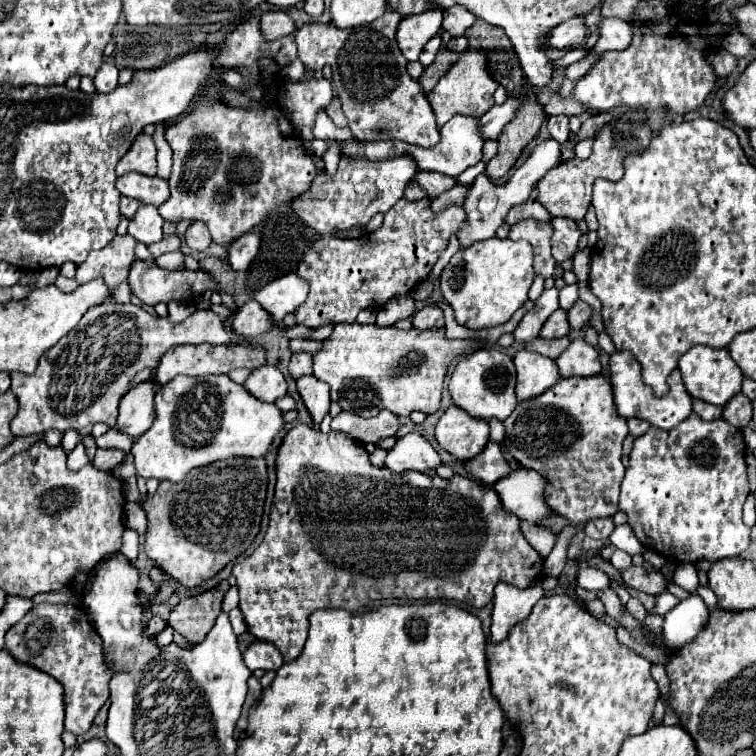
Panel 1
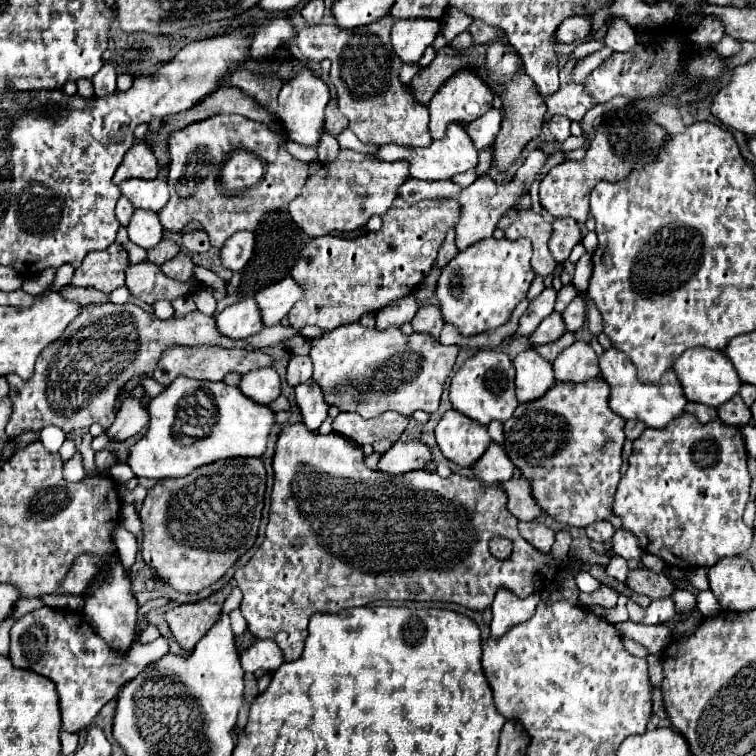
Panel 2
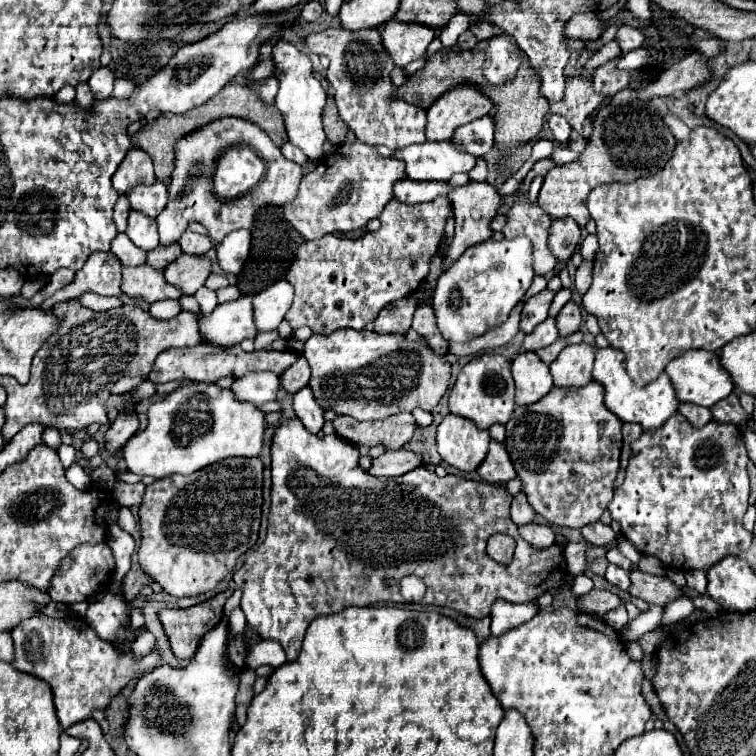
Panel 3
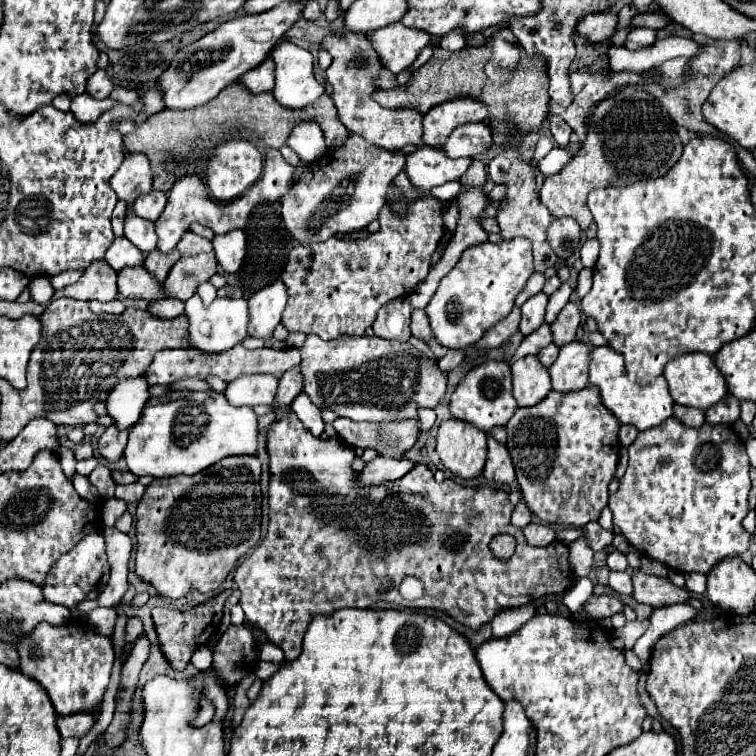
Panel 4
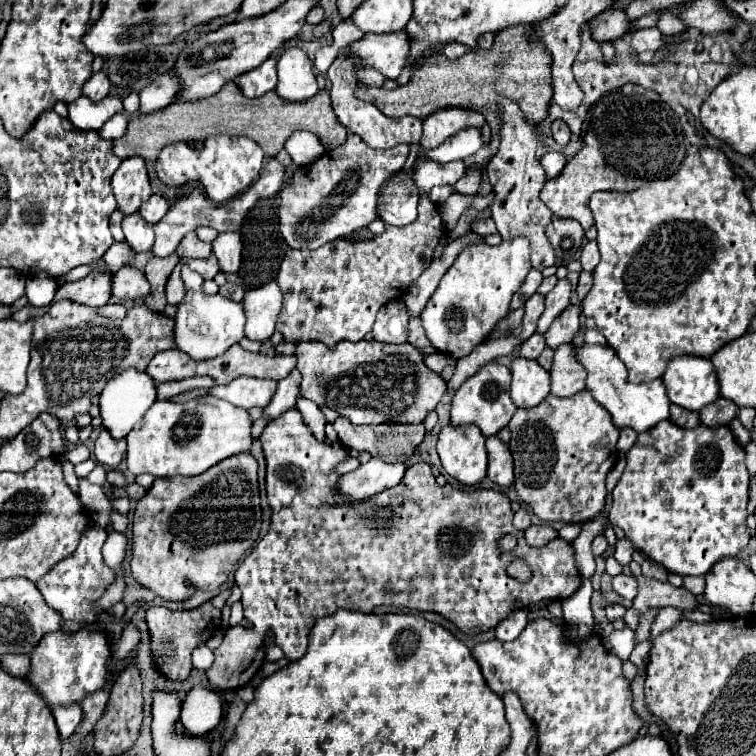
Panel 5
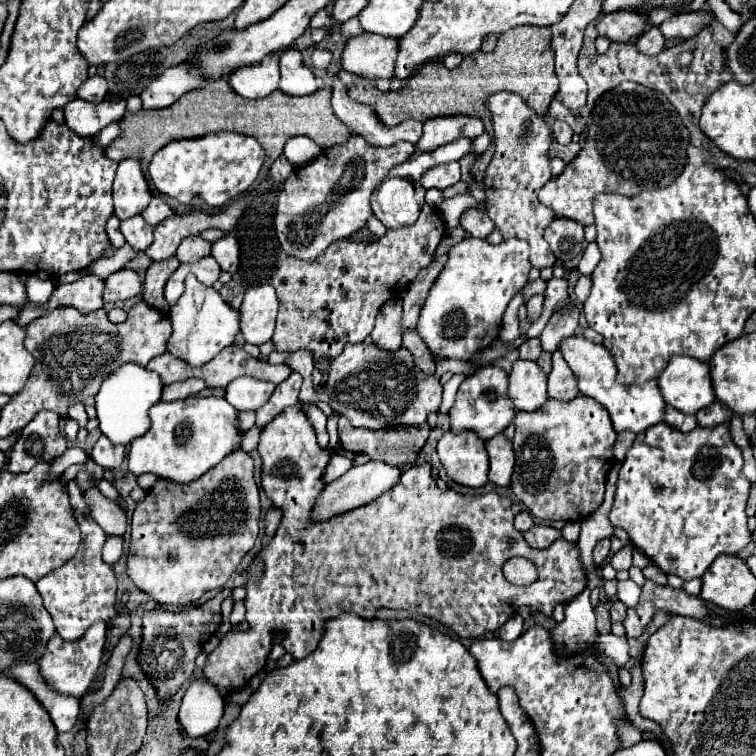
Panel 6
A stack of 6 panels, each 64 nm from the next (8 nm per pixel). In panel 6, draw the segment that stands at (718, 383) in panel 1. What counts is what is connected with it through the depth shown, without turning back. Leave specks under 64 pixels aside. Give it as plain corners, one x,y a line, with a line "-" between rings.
672,356
658,386
664,402
684,414
696,414
714,402
708,364
690,356

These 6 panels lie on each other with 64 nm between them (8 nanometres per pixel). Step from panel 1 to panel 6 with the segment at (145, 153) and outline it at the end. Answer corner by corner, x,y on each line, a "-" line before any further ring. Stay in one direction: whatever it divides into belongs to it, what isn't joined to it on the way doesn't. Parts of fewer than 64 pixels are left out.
124,160
118,164
116,180
114,180
114,214
120,220
142,214
142,210
150,204
150,188
142,174
138,160

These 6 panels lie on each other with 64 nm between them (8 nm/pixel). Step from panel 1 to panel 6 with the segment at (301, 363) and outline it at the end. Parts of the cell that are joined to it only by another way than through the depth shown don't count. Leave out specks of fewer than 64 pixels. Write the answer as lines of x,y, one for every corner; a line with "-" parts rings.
292,372
282,384
276,386
274,394
270,396
270,400
256,410
256,426
258,428
264,428
270,420
274,420
284,408
288,406
296,406
300,400
298,400
298,392
300,392
300,386
302,386
302,376

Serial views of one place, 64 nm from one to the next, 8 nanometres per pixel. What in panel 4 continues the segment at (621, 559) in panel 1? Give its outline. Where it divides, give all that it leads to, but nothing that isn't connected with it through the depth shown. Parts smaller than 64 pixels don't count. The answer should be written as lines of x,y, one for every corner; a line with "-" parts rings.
610,572
610,586
618,592
618,594
632,594
632,578
628,572

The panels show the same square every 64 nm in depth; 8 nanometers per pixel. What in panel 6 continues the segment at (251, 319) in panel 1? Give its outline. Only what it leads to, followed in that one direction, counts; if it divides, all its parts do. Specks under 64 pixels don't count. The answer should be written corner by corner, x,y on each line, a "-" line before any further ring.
192,274
186,278
186,292
174,306
170,306
168,316
170,320
174,316
174,330
168,338
168,352
172,356
180,356
180,360
186,360
194,368
204,366
226,346
234,344
234,336
240,332
240,312
230,308
214,288
206,288

